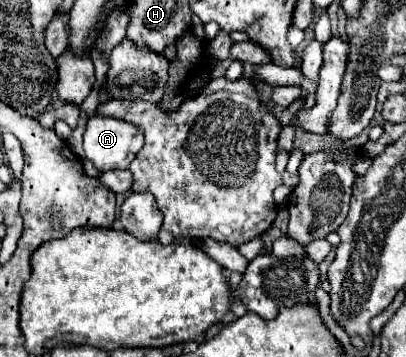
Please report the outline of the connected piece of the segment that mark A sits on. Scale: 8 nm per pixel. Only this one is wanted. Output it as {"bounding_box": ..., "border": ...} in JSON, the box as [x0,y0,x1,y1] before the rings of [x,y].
{"bounding_box":[83,115,141,171],"border":[[[93,115],[87,123],[83,139],[85,157],[101,171],[127,169],[141,147],[141,129],[133,127],[131,123],[101,115]]]}

